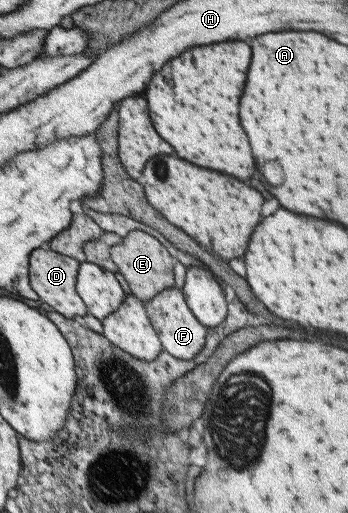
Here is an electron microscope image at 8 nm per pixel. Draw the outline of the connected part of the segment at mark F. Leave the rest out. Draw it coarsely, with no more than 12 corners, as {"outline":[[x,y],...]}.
{"outline":[[181,289],[145,302],[163,351],[181,360],[204,348],[207,328]]}

